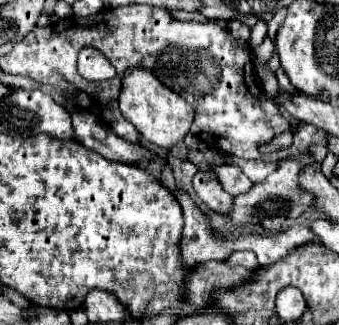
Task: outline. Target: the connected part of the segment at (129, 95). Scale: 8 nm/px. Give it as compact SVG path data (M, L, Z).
M135 69L125 75L123 91L119 95L119 107L123 117L133 123L133 127L141 133L143 139L163 149L171 149L173 145L183 141L195 117L193 107L183 97L167 89L153 73L147 73L143 69Z

